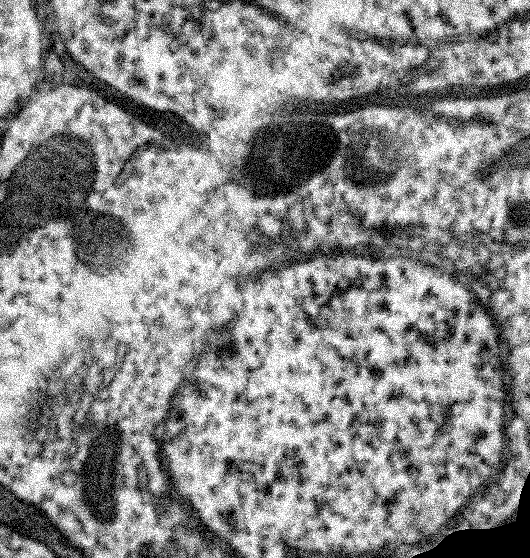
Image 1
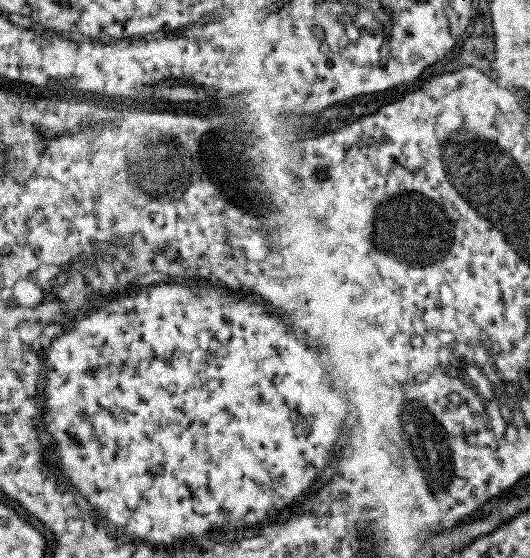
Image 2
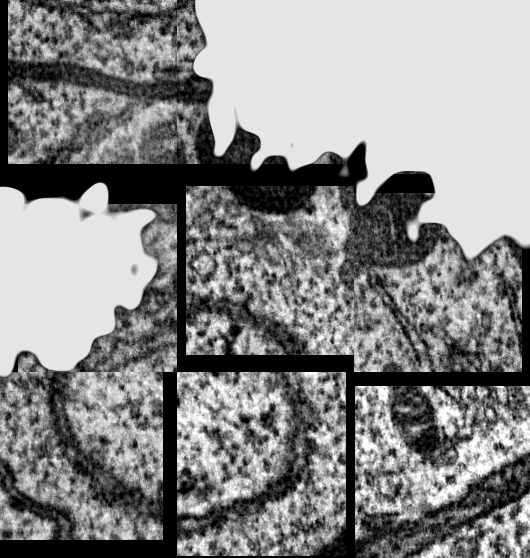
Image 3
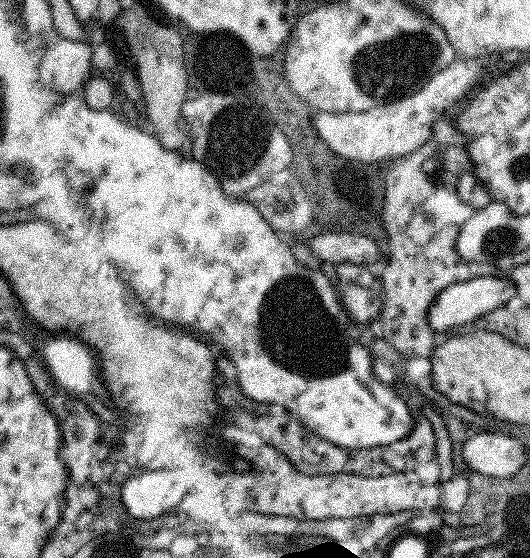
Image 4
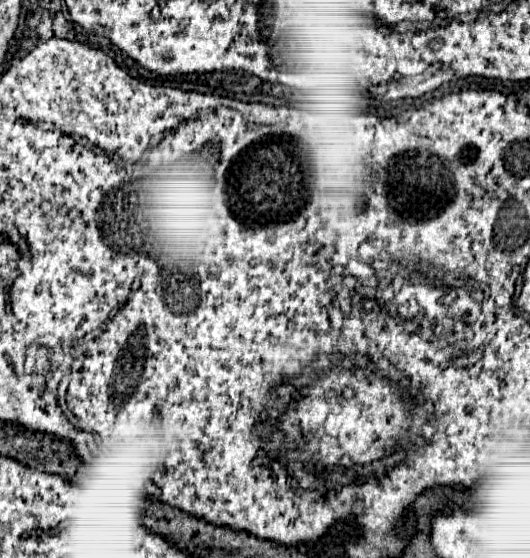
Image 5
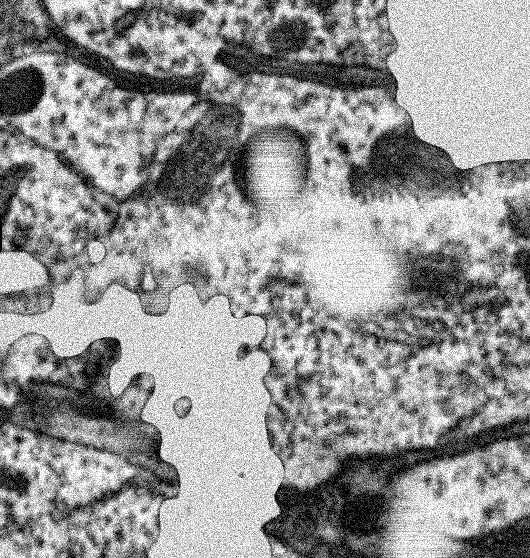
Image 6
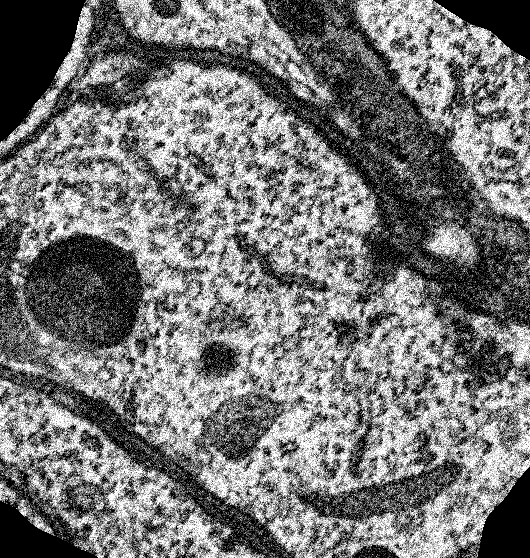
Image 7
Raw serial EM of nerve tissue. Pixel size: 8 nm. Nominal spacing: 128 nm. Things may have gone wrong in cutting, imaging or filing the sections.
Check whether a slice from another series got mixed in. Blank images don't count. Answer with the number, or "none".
4

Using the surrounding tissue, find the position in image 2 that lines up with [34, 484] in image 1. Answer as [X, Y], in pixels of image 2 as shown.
[505, 488]

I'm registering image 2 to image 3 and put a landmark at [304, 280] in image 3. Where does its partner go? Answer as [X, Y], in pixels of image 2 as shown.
[294, 285]

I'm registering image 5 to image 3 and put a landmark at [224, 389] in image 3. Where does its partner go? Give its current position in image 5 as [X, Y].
[297, 391]

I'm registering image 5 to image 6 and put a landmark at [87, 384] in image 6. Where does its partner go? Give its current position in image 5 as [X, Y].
[71, 402]

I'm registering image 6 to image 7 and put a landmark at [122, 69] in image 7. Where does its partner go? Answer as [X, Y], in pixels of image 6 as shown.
[505, 381]

